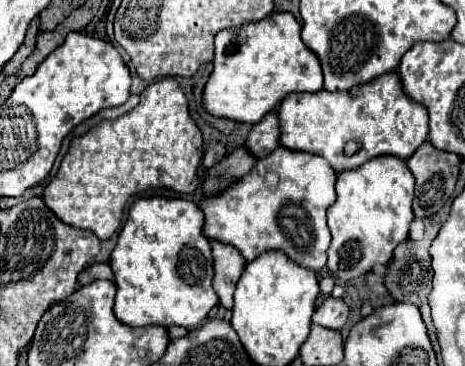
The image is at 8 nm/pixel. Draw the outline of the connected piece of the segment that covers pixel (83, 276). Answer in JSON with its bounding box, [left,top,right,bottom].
[78,263,112,285]

